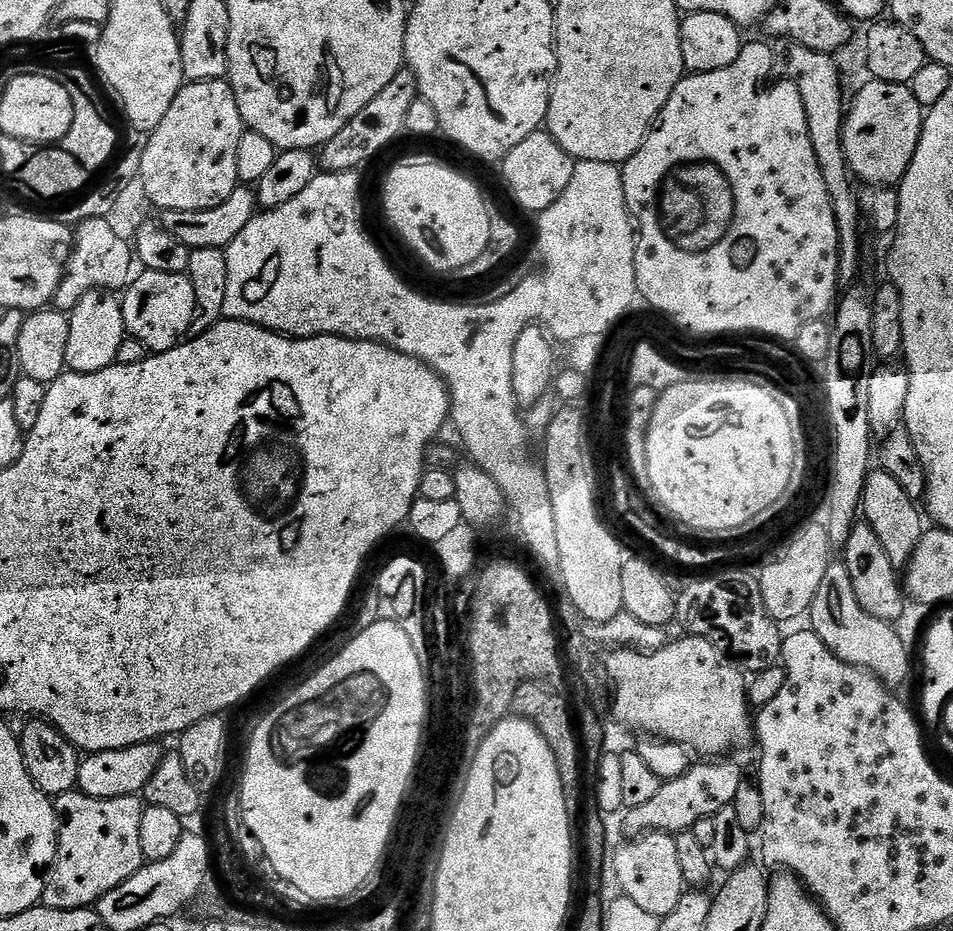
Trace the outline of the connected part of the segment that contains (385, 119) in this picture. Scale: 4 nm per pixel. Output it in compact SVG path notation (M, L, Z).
M402 70L391 80L390 86L386 86L386 90L382 90L382 94L378 94L378 98L374 98L366 110L362 110L362 114L354 114L354 118L350 118L350 122L346 122L346 126L342 126L342 130L338 130L338 134L334 134L334 138L330 138L330 142L319 149L319 167L324 172L355 172L363 169L367 160L374 159L387 144L394 143L402 136L406 113L417 99L414 74Z

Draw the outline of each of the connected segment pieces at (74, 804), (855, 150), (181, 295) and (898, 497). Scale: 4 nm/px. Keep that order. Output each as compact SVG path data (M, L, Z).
M79 790L55 797L54 803L58 821L56 860L46 873L43 907L92 908L114 886L122 886L126 878L144 867L141 827L146 805L139 795L90 798Z
M873 78L868 85L856 90L844 118L844 153L853 177L860 182L865 180L868 184L876 184L872 186L899 185L918 150L925 115L925 109L921 108L918 98L914 98L907 84L891 84Z
M144 270L129 283L122 296L125 333L131 339L145 344L152 354L177 348L191 333L195 313L194 286L189 282L187 275Z
M872 470L869 471L864 483L860 512L863 523L868 524L870 530L874 530L874 534L878 534L878 539L882 542L882 547L886 549L890 562L894 562L897 570L907 569L910 558L926 531L921 505L912 500L910 494L906 494L906 490L902 490L902 486L898 486L897 480L890 478L888 472Z

